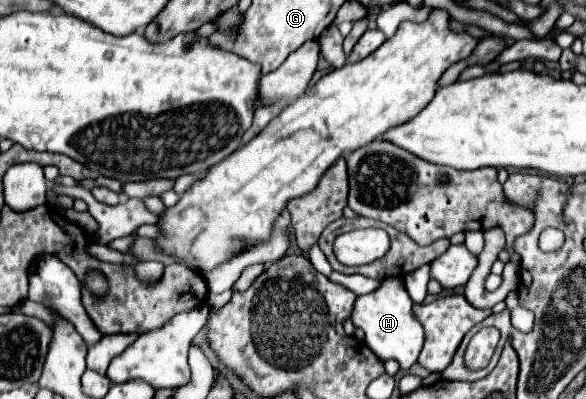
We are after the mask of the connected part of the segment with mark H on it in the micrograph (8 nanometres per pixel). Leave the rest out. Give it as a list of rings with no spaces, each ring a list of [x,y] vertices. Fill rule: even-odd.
[[[385,278],[381,280],[381,286],[377,290],[359,296],[351,312],[353,324],[365,332],[365,344],[375,352],[375,356],[379,356],[381,360],[395,358],[403,370],[411,368],[417,362],[423,346],[423,328],[415,320],[411,306],[413,300],[407,294],[403,278]]]

